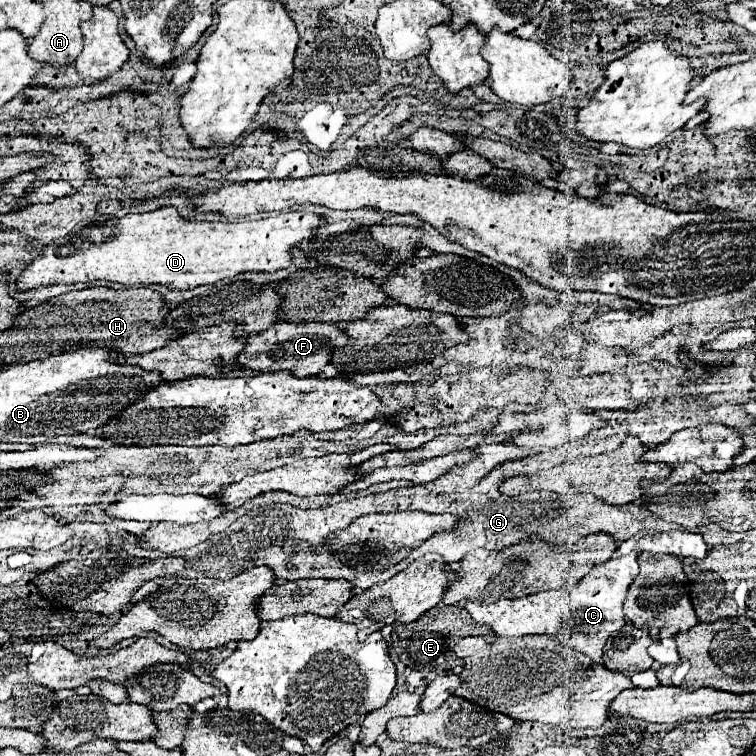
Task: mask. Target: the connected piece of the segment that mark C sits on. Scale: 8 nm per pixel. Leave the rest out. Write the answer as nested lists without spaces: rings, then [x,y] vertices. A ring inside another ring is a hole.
[[[629,553],[629,555],[613,557],[593,567],[591,573],[587,573],[573,587],[559,587],[553,591],[543,591],[543,593],[523,597],[523,599],[501,599],[491,605],[467,601],[465,609],[477,623],[491,627],[497,637],[545,635],[553,643],[557,641],[561,651],[573,649],[573,651],[579,651],[581,655],[587,655],[591,661],[601,663],[603,647],[609,635],[613,631],[621,631],[621,627],[625,625],[623,603],[627,597],[627,589],[637,575],[639,575],[637,553]]]

